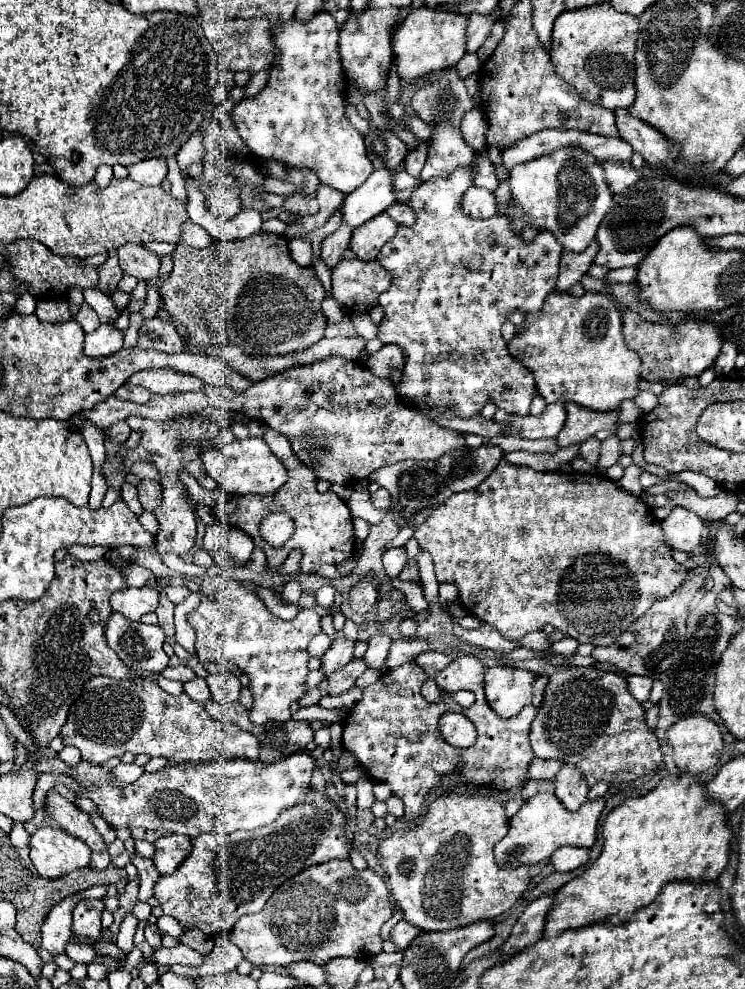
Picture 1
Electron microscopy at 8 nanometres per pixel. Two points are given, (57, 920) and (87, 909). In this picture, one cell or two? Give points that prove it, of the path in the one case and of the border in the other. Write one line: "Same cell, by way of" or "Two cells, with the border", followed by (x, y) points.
Two cells, with the border (74, 935), (72, 929), (72, 915), (75, 906), (77, 906), (77, 904), (84, 899), (101, 898)

